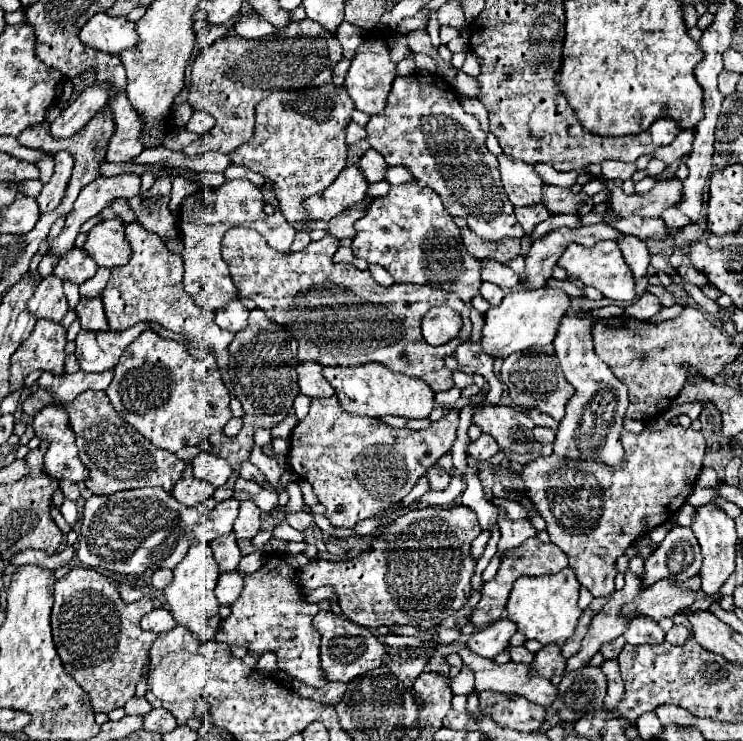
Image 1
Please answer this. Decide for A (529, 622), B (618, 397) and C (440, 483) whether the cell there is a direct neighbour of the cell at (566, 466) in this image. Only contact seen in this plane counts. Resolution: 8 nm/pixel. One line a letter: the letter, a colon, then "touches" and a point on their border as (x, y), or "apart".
A: touches (575, 574)
B: touches (599, 461)
C: apart

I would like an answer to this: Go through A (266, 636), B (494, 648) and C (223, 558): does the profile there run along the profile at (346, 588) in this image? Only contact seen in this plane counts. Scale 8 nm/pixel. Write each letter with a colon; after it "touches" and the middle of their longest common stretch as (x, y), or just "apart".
A: touches (301, 579)
B: apart
C: apart

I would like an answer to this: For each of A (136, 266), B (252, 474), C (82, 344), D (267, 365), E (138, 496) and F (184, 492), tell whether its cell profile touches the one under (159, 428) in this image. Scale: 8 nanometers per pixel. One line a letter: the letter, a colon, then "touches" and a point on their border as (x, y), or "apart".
A: touches (222, 378)
B: apart
C: touches (125, 349)
D: touches (214, 432)
E: apart
F: apart

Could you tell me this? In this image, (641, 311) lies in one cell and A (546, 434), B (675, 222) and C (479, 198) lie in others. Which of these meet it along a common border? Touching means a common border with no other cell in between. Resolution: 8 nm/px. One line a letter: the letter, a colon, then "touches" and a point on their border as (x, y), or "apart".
A: apart
B: apart
C: apart

